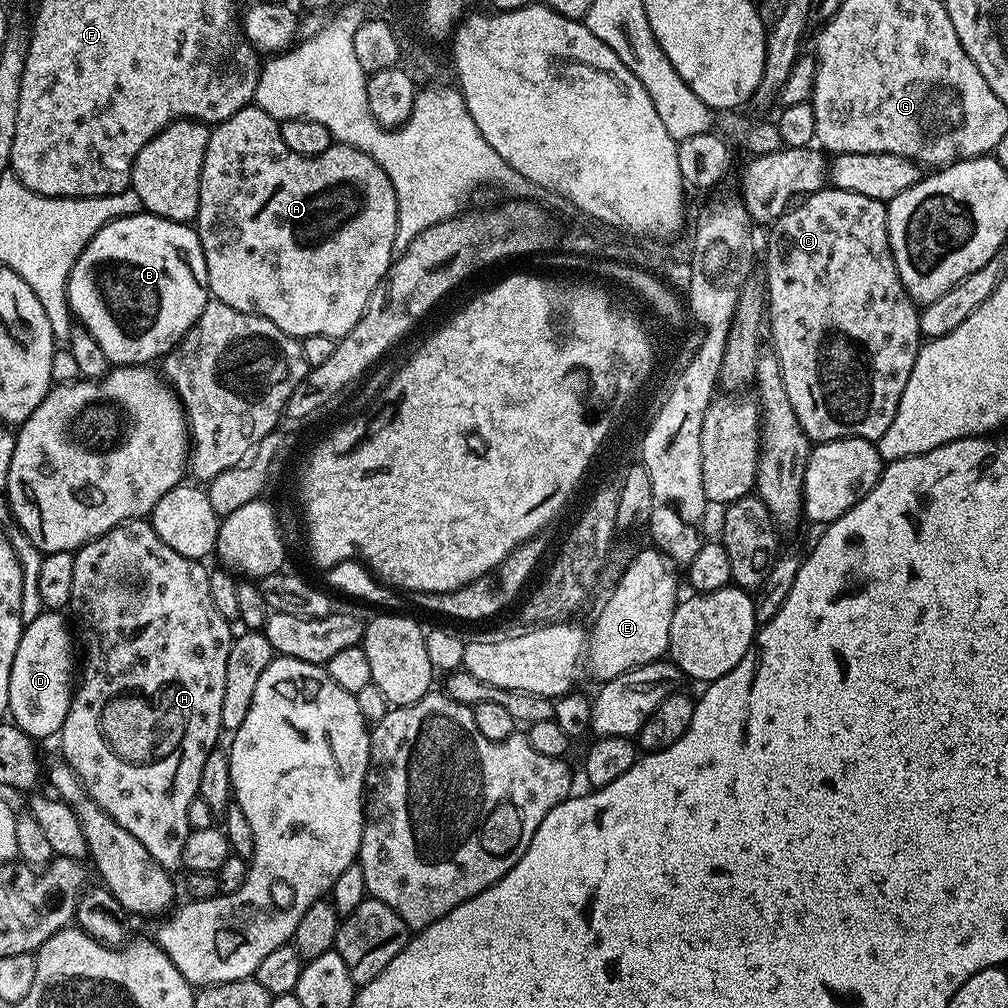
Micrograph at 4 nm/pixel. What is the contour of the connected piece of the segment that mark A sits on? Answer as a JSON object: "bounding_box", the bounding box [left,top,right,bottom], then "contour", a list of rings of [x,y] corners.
{"bounding_box":[194,106,396,338],"contour":[[[241,106],[231,114],[225,115],[220,122],[217,128],[211,129],[208,138],[208,149],[204,155],[200,181],[200,208],[196,211],[194,221],[196,233],[200,235],[200,245],[208,271],[207,287],[215,299],[235,308],[248,307],[255,310],[268,320],[273,320],[283,332],[293,338],[304,338],[312,333],[335,338],[343,337],[358,322],[371,292],[394,263],[392,243],[396,237],[396,195],[390,178],[361,148],[355,148],[353,144],[334,142],[319,154],[303,155],[295,152],[290,146],[286,146],[277,120],[269,112],[263,112],[259,106]]]}

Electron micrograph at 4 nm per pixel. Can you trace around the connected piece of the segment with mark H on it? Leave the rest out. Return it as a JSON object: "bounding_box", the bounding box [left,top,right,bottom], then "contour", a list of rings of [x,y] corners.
{"bounding_box":[58,518,229,870],"contour":[[[128,518],[123,522],[116,524],[115,527],[109,528],[101,533],[100,536],[93,536],[87,544],[80,545],[74,552],[74,582],[72,583],[72,598],[70,601],[71,611],[76,611],[76,624],[80,627],[80,636],[78,632],[78,644],[84,647],[84,677],[79,677],[78,683],[75,685],[72,693],[72,701],[68,707],[68,713],[64,719],[64,726],[58,733],[58,741],[60,740],[60,748],[64,751],[63,759],[69,766],[76,771],[76,775],[80,777],[84,789],[91,796],[96,804],[102,806],[105,813],[110,818],[114,818],[114,822],[118,822],[118,826],[122,826],[122,830],[126,830],[130,834],[134,834],[134,838],[138,838],[138,842],[142,842],[142,846],[146,846],[146,850],[150,850],[150,854],[164,868],[169,870],[175,869],[175,864],[181,863],[180,855],[184,849],[184,843],[190,831],[188,826],[188,811],[190,810],[190,802],[200,791],[200,777],[206,772],[206,751],[204,752],[204,739],[207,736],[221,735],[220,727],[220,711],[222,710],[222,702],[224,701],[225,690],[225,673],[227,671],[227,653],[224,652],[224,639],[228,636],[229,621],[222,618],[222,614],[218,614],[218,610],[214,606],[214,598],[210,598],[210,582],[208,581],[209,569],[203,568],[205,565],[198,560],[191,560],[182,554],[178,554],[178,550],[170,550],[170,546],[166,546],[166,542],[162,542],[158,538],[158,534],[152,529],[151,523],[144,518]]]}

